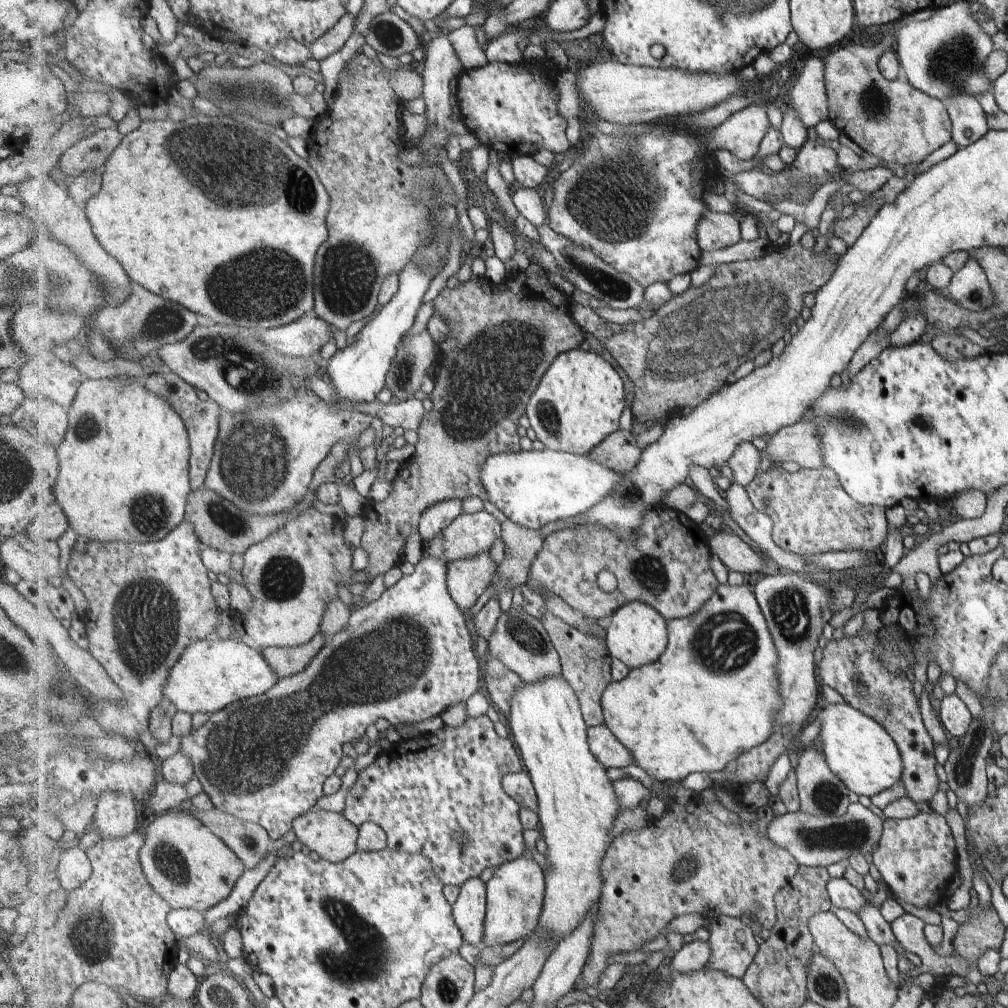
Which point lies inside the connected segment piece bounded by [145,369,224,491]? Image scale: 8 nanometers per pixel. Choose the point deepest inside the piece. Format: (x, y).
(202, 418)

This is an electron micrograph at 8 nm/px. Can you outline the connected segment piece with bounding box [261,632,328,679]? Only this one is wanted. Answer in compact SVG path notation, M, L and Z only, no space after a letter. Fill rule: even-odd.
M320 632L307 644L296 647L267 647L261 652L278 677L284 679L303 672L319 651L326 646L327 641Z

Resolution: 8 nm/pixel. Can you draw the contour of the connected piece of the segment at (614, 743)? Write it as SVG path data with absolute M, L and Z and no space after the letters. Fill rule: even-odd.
M605 723L589 728L589 744L591 752L606 769L637 766L630 750L615 736L614 732L610 731Z

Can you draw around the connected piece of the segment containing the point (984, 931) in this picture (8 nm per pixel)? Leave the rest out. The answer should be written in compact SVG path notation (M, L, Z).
M978 906L966 910L970 920L956 928L952 940L953 955L976 968L976 960L985 950L998 951L1007 940L1007 924L999 919L999 912L992 906L977 914Z

